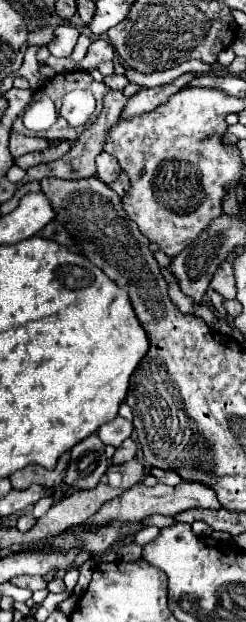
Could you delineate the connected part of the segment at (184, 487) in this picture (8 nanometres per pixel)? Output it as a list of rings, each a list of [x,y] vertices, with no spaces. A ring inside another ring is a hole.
[[[182,480],[178,486],[168,486],[168,484],[156,484],[152,488],[144,486],[144,484],[136,484],[134,488],[130,488],[128,492],[124,492],[122,496],[118,496],[116,500],[106,502],[92,518],[86,520],[86,524],[108,524],[112,520],[140,520],[146,518],[150,514],[164,514],[164,516],[176,516],[178,512],[184,510],[192,510],[192,508],[220,508],[220,502],[216,500],[216,494],[212,492],[212,488],[204,488],[204,484],[192,484],[192,480]]]

